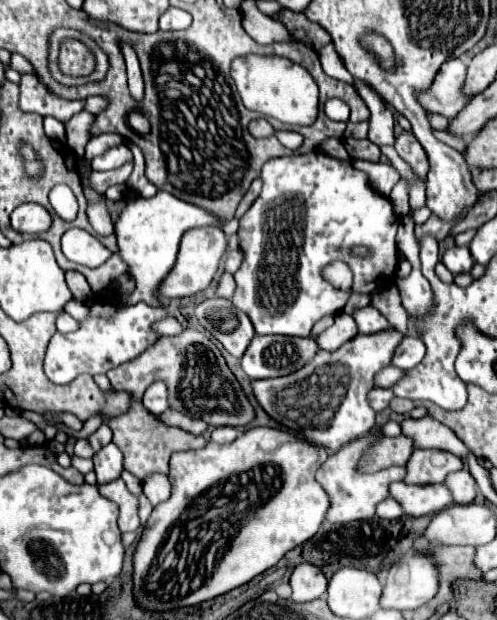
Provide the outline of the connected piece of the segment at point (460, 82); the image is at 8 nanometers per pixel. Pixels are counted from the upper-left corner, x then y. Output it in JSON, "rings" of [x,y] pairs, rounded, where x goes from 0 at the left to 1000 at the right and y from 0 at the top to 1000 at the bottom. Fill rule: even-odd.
{"rings":[[[903,95],[899,102],[891,102],[891,108],[883,111],[867,144],[859,150],[847,153],[847,169],[863,179],[863,182],[883,182],[899,192],[911,192],[920,189],[920,182],[928,182],[928,176],[944,166],[944,160],[952,156],[940,156],[932,140],[936,140],[936,121],[940,121],[940,105],[932,95]]]}

